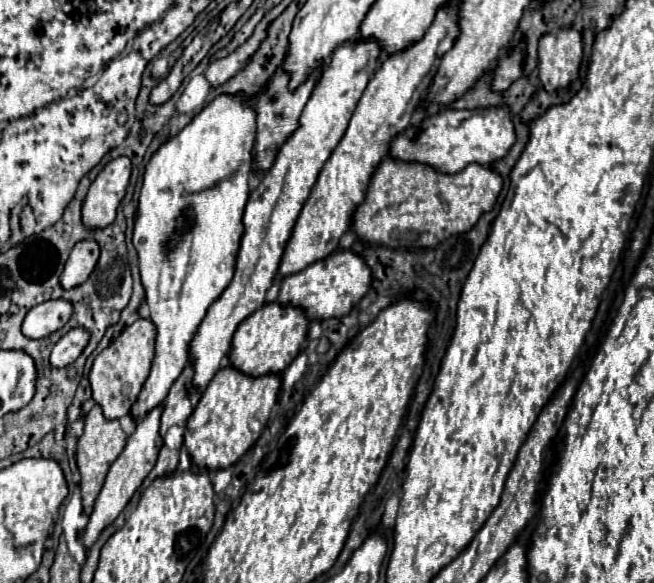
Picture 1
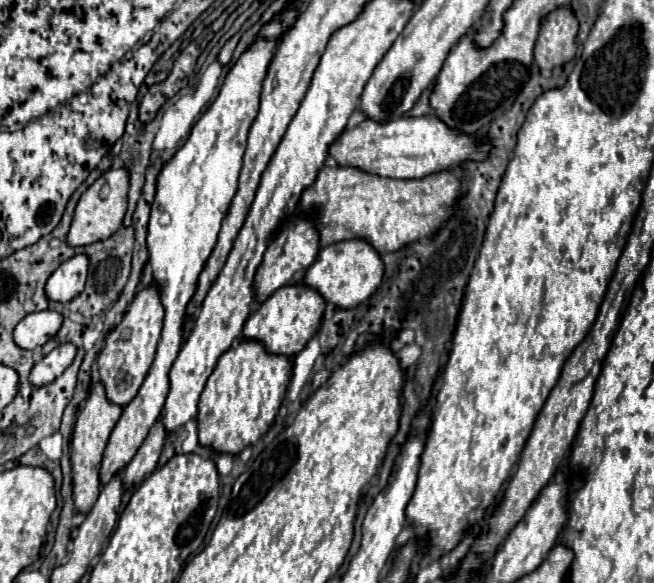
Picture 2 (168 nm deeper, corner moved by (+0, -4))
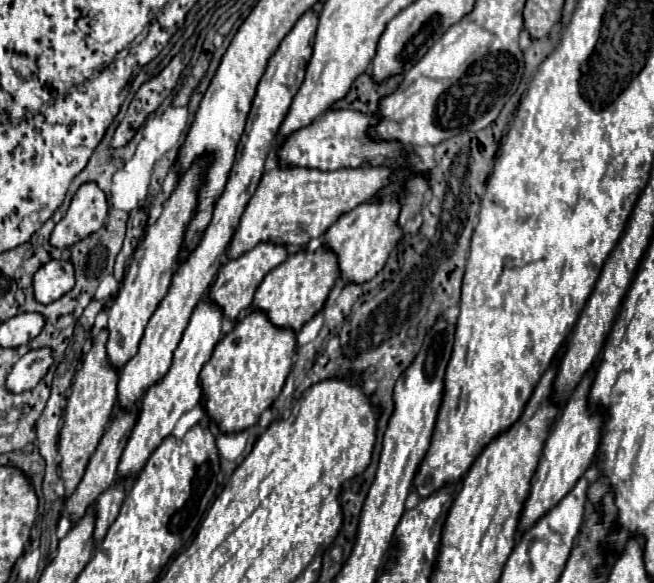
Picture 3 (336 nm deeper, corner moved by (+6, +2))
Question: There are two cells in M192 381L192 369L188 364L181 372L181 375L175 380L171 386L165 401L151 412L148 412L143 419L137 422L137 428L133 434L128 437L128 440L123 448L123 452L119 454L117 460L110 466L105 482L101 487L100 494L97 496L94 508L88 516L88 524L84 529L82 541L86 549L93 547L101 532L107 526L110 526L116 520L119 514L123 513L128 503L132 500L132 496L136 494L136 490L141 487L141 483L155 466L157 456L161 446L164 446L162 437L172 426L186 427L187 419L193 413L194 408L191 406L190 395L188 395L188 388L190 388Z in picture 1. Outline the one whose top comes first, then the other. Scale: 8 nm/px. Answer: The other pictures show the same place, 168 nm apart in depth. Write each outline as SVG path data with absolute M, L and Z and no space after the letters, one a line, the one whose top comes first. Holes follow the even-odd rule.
M188 364L181 372L181 375L175 380L171 386L165 401L162 402L162 409L160 413L160 437L164 437L165 433L172 426L186 427L187 419L193 413L194 408L191 406L190 395L188 395L188 388L190 388L192 381L192 369Z
M162 405L148 412L143 419L137 422L137 428L128 437L123 452L119 454L117 460L110 466L100 494L96 498L94 508L88 516L88 524L82 535L82 541L86 549L93 547L101 532L107 526L110 526L119 514L123 513L128 503L132 500L132 496L136 494L136 490L141 487L141 483L145 481L145 478L155 466L159 450L161 446L164 446L164 440L159 434L161 409Z

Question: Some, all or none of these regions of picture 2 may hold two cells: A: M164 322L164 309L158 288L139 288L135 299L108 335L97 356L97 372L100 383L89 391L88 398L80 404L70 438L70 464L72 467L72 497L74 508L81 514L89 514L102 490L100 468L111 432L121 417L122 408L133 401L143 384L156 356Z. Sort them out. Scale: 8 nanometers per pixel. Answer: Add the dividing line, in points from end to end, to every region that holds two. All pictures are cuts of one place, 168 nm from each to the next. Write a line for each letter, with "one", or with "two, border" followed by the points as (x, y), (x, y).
A: two, border (100, 382), (106, 398), (121, 408)

